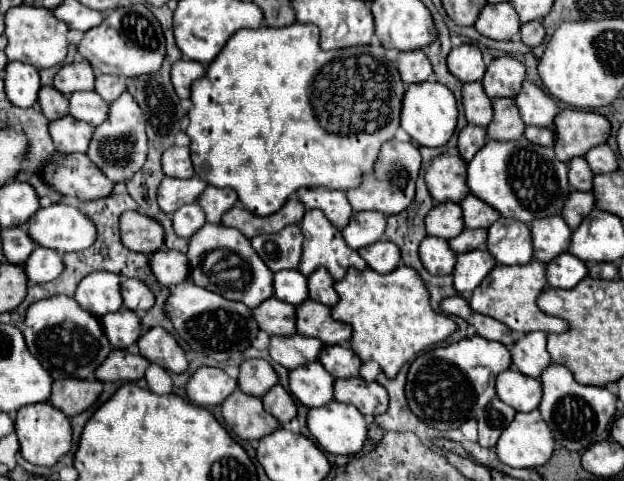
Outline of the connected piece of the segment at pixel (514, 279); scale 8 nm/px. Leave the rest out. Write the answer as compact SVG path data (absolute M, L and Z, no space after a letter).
M529 261L525 265L497 265L487 279L473 291L469 305L473 311L489 315L501 323L505 323L515 333L531 333L531 331L545 331L545 333L563 333L569 329L569 323L559 317L551 317L537 307L537 297L545 289L545 263Z

